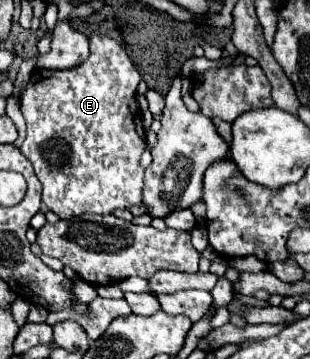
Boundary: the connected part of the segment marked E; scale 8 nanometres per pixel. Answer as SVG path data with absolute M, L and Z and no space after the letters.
M90 34L88 36L90 42L90 56L86 58L86 62L82 62L76 68L70 70L34 70L24 92L20 94L20 110L26 118L26 140L20 146L20 152L32 162L34 172L38 176L38 180L42 182L42 202L54 212L58 214L62 220L64 218L74 218L74 216L82 216L86 212L90 214L112 214L116 210L130 210L136 204L142 204L142 192L144 192L144 168L140 166L140 156L146 148L146 134L142 128L142 114L140 114L140 106L136 102L136 88L140 84L140 74L134 68L132 60L128 58L126 50L122 48L122 44L118 44L116 40L102 36L102 34Z

